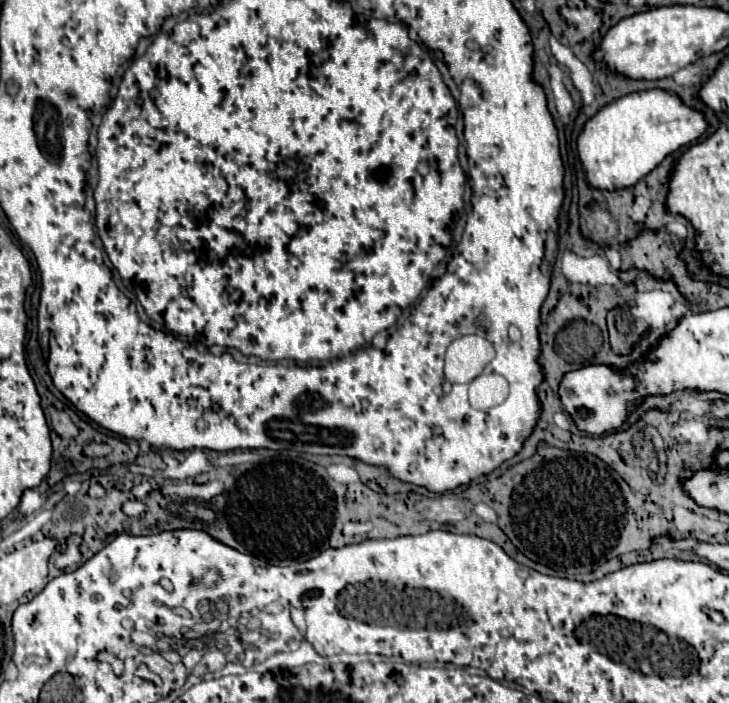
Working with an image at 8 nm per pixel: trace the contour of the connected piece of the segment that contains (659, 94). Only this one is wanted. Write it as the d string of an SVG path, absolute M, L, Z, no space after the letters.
M663 89L639 91L597 111L577 137L577 153L589 187L615 191L635 185L669 153L697 141L705 129L703 115L685 107L677 95Z

